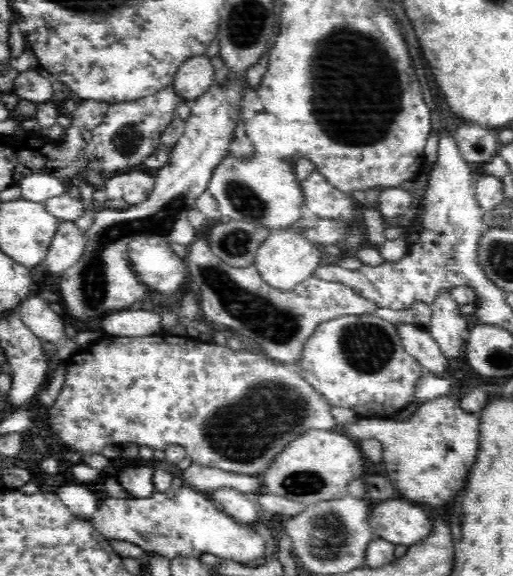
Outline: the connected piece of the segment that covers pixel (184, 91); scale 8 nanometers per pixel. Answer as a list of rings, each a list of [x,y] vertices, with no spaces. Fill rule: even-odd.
[[[207,56],[184,62],[174,76],[172,88],[179,100],[199,100],[213,86],[213,67]]]

